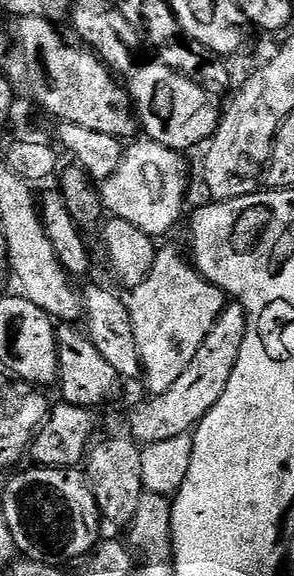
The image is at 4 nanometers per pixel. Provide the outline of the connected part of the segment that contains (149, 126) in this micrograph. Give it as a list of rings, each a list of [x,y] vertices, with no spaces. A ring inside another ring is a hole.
[[[152,61],[137,68],[126,80],[125,86],[135,104],[140,128],[146,138],[157,141],[180,153],[208,142],[219,129],[222,108],[215,106],[210,91],[192,76],[169,69],[163,63]]]

